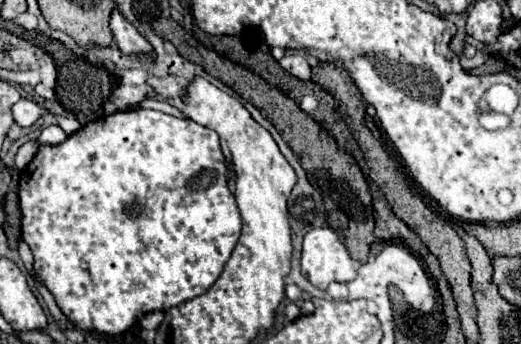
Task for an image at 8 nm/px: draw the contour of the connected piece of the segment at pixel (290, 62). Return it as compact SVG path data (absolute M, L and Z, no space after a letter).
M284 55L280 59L280 65L294 77L298 77L300 81L308 81L312 75L312 69L308 65L308 61L302 55Z

